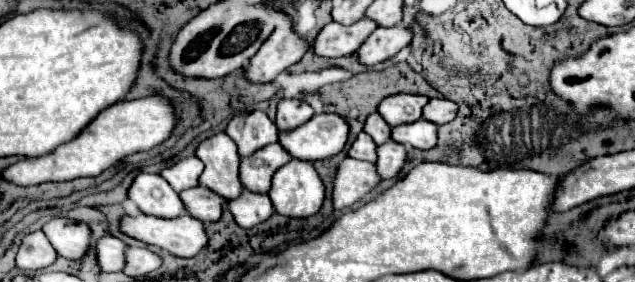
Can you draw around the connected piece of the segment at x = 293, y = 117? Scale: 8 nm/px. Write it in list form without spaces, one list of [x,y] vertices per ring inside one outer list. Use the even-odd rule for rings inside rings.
[[[280,99],[276,113],[276,127],[282,131],[290,131],[302,123],[306,123],[314,115],[314,109],[302,99]]]

